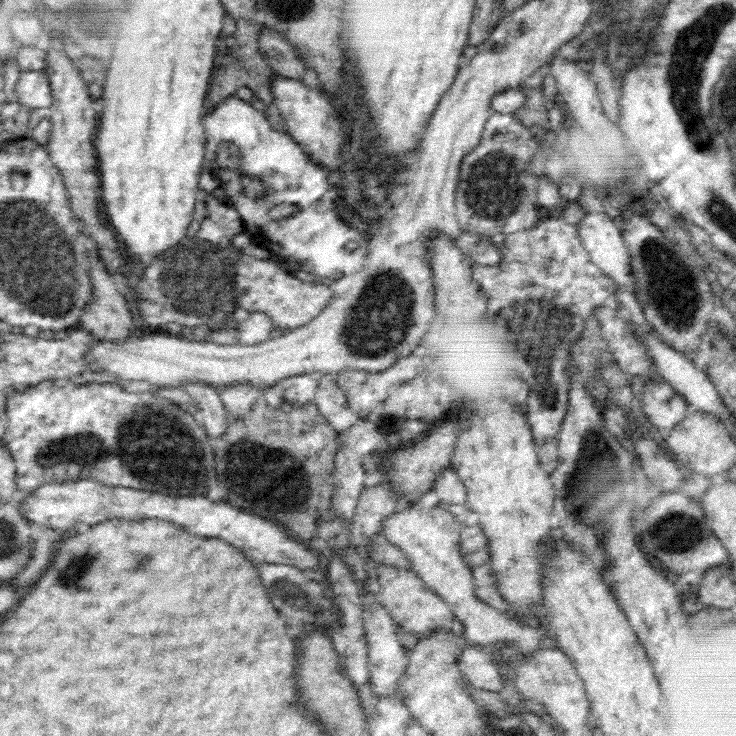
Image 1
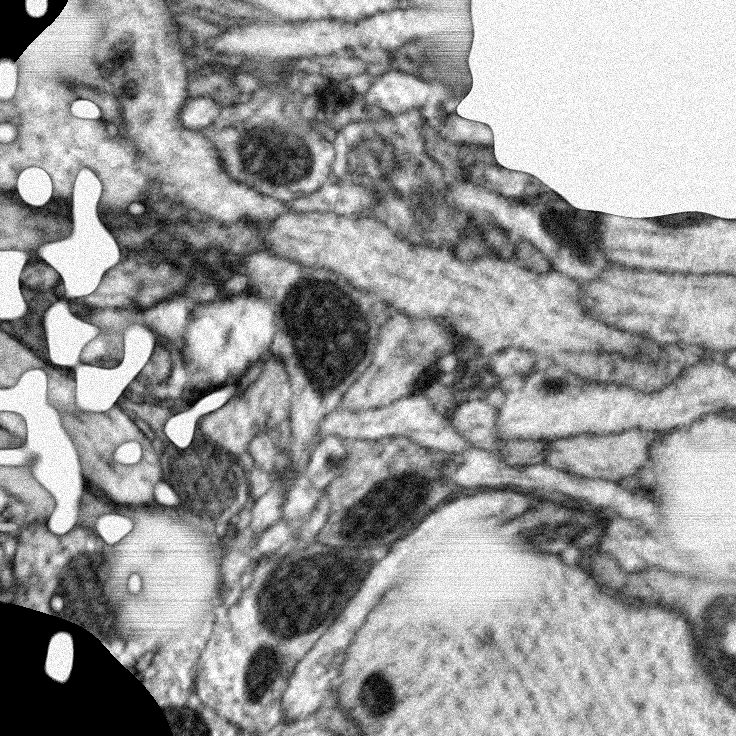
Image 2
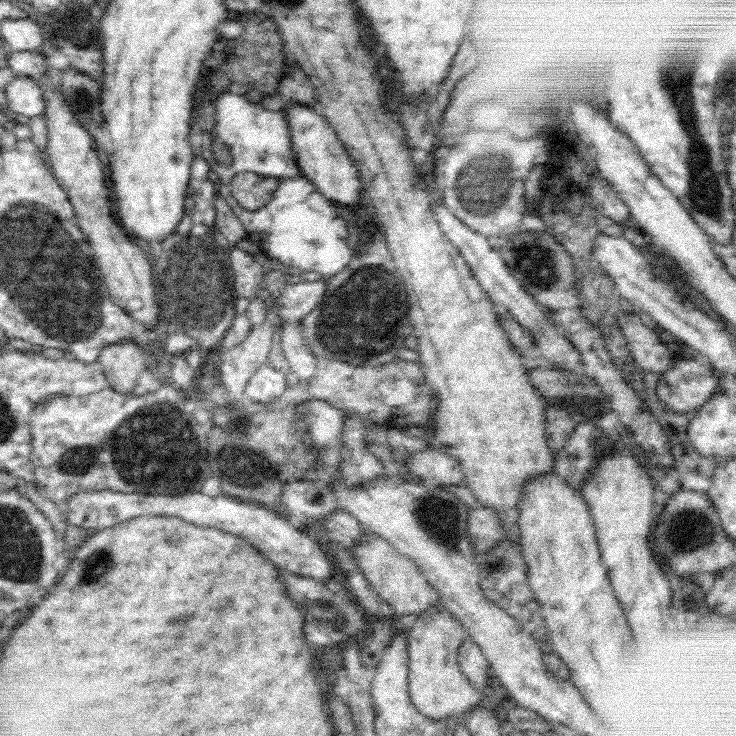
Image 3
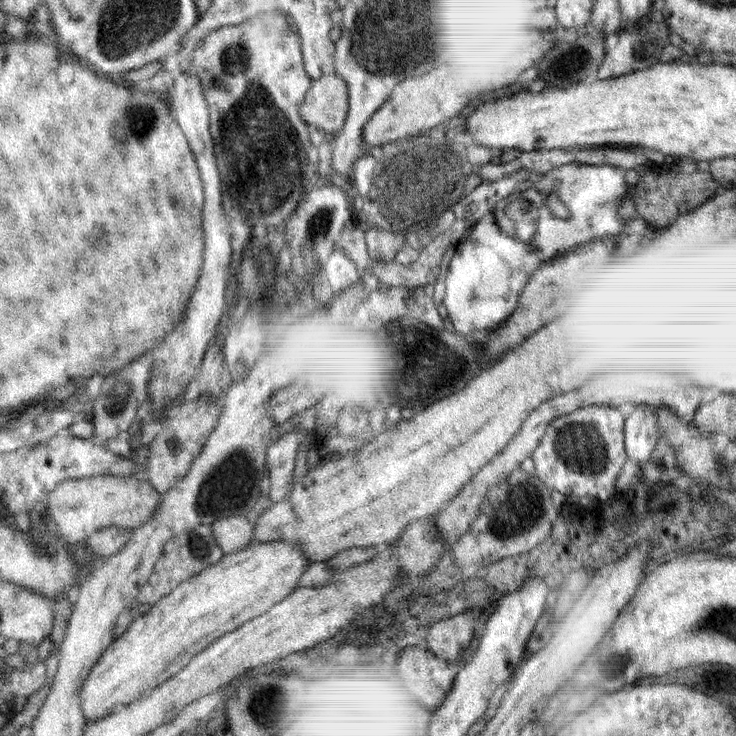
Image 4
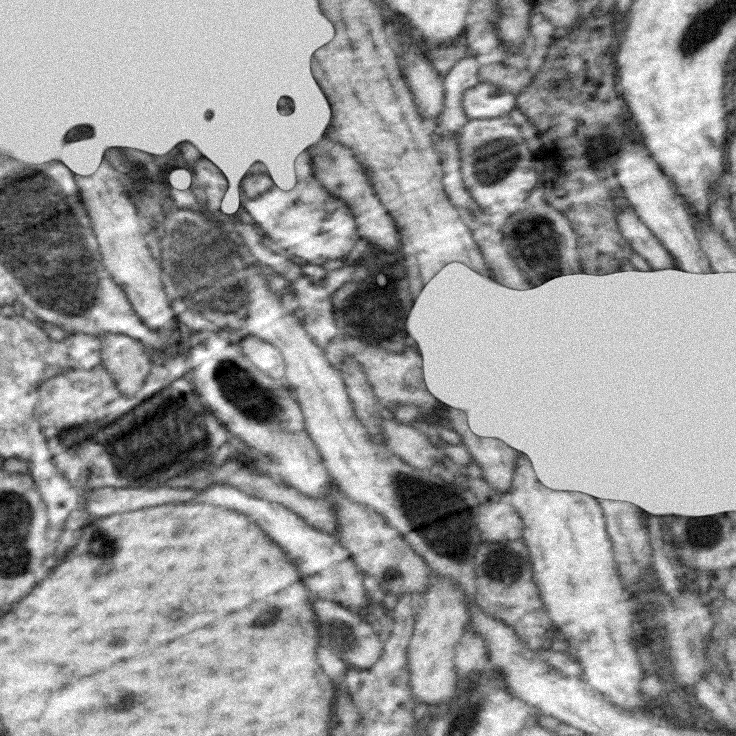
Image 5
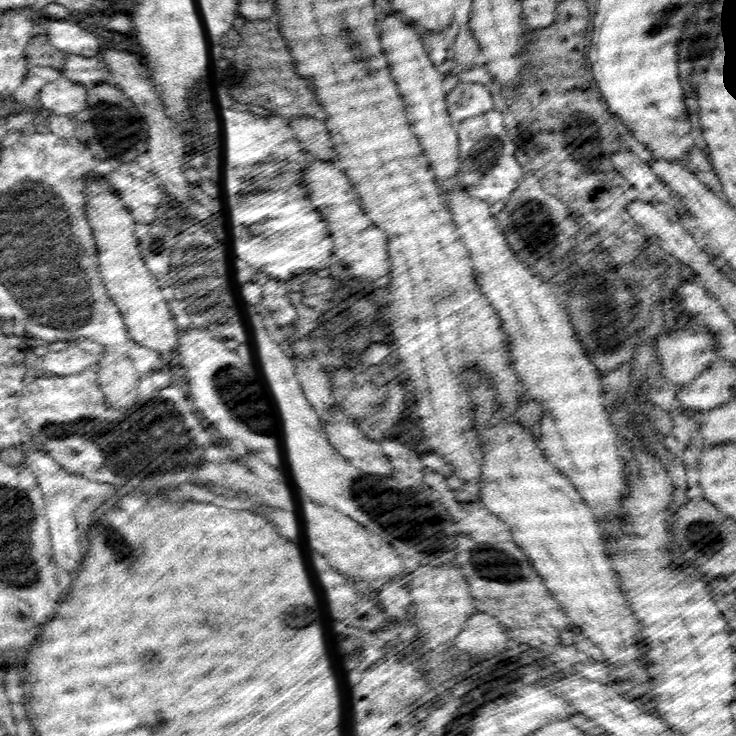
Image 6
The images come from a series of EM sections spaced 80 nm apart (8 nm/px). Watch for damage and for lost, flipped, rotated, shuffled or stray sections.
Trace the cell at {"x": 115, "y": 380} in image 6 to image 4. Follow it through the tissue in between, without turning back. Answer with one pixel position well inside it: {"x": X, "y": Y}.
{"x": 326, "y": 105}

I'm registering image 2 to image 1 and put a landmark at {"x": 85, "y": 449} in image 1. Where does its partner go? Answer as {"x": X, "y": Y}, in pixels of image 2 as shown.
{"x": 268, "y": 657}

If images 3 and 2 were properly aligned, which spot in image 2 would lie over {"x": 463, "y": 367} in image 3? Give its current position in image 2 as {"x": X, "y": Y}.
{"x": 425, "y": 287}

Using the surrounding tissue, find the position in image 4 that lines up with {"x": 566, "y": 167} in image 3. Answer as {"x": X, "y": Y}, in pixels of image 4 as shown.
{"x": 603, "y": 531}

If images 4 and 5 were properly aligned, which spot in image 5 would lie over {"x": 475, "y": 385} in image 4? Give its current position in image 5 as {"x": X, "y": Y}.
{"x": 409, "y": 253}

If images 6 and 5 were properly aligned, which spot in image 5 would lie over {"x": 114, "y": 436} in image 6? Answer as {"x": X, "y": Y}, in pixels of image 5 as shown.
{"x": 122, "y": 439}

